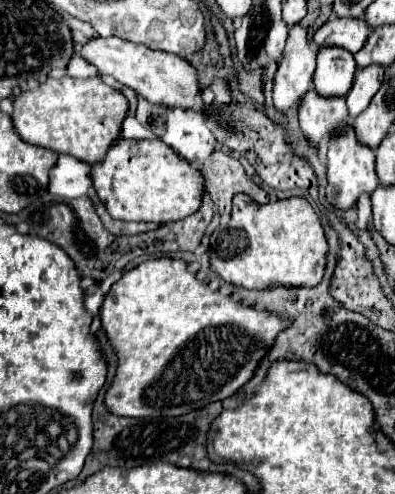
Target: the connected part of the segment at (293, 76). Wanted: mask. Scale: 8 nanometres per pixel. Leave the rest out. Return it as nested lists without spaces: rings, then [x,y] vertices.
[[[295,24],[289,30],[287,46],[273,78],[273,102],[279,112],[287,114],[291,108],[299,106],[303,94],[313,84],[313,72],[315,50],[309,44],[307,28]]]

